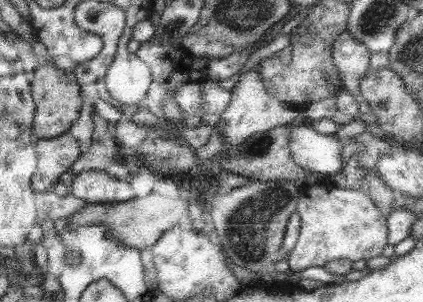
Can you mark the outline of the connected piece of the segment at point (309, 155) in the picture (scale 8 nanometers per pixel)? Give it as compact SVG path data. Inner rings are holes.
M307 123L290 131L288 152L294 164L324 177L338 173L343 165L338 141L337 135L320 135Z

